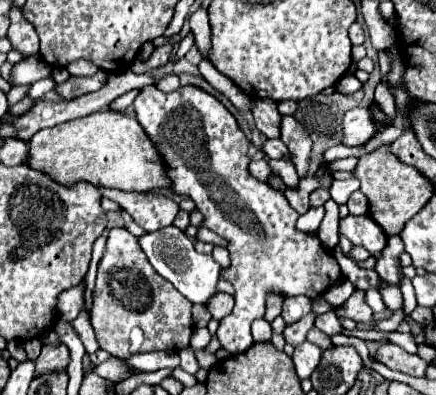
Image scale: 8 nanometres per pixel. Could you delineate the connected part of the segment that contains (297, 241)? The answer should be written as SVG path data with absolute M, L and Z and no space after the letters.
M147 85L135 97L133 111L141 127L147 131L147 135L151 135L151 141L157 143L155 147L159 147L161 155L165 155L167 163L171 163L169 175L173 181L171 185L173 191L179 195L189 195L195 201L197 209L203 213L203 225L227 241L231 265L221 271L221 279L233 285L235 307L227 317L219 321L217 329L217 339L221 341L221 347L225 351L235 355L251 347L253 343L251 323L265 315L267 295L281 295L281 297L305 295L309 299L315 299L343 277L333 251L323 247L317 231L313 233L297 231L295 223L299 219L299 213L289 205L287 197L281 191L273 189L271 185L249 175L247 171L249 141L239 129L235 117L217 97L209 95L207 91L195 85L179 87L173 93L163 93L155 85Z

